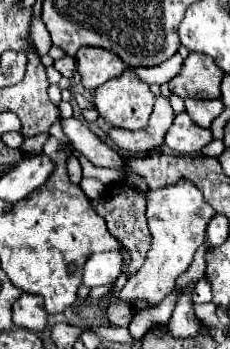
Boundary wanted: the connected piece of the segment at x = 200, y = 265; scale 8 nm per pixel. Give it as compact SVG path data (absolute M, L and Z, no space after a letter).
M202 245L202 247L196 251L196 255L194 255L192 265L190 265L188 270L176 279L177 286L184 288L189 282L200 280L202 277L204 278L206 269L205 255L206 247Z

